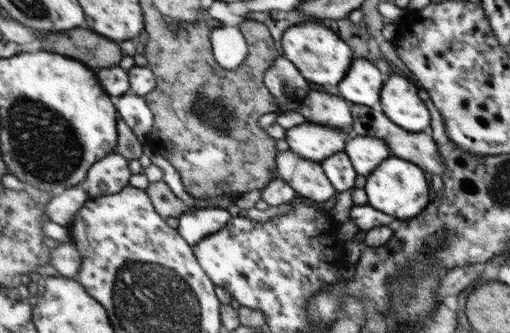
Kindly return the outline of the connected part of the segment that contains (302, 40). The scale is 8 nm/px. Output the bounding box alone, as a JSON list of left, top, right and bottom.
[282,22,352,86]

